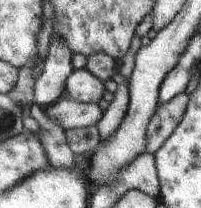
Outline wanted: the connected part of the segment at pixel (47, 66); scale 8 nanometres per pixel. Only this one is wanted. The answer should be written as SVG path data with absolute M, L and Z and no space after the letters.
M53 33L47 58L41 67L43 72L34 82L34 104L51 105L61 97L67 77L74 71L71 66L72 54L68 46Z

